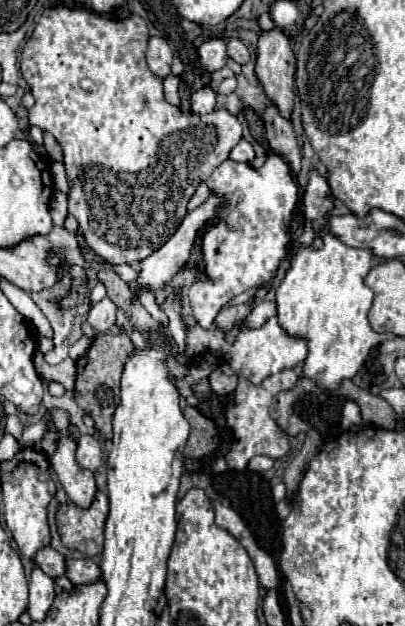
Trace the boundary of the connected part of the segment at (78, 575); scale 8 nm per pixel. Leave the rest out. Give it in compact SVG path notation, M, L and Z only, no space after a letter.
M65 559L65 575L73 585L83 585L97 581L101 569L91 559Z

